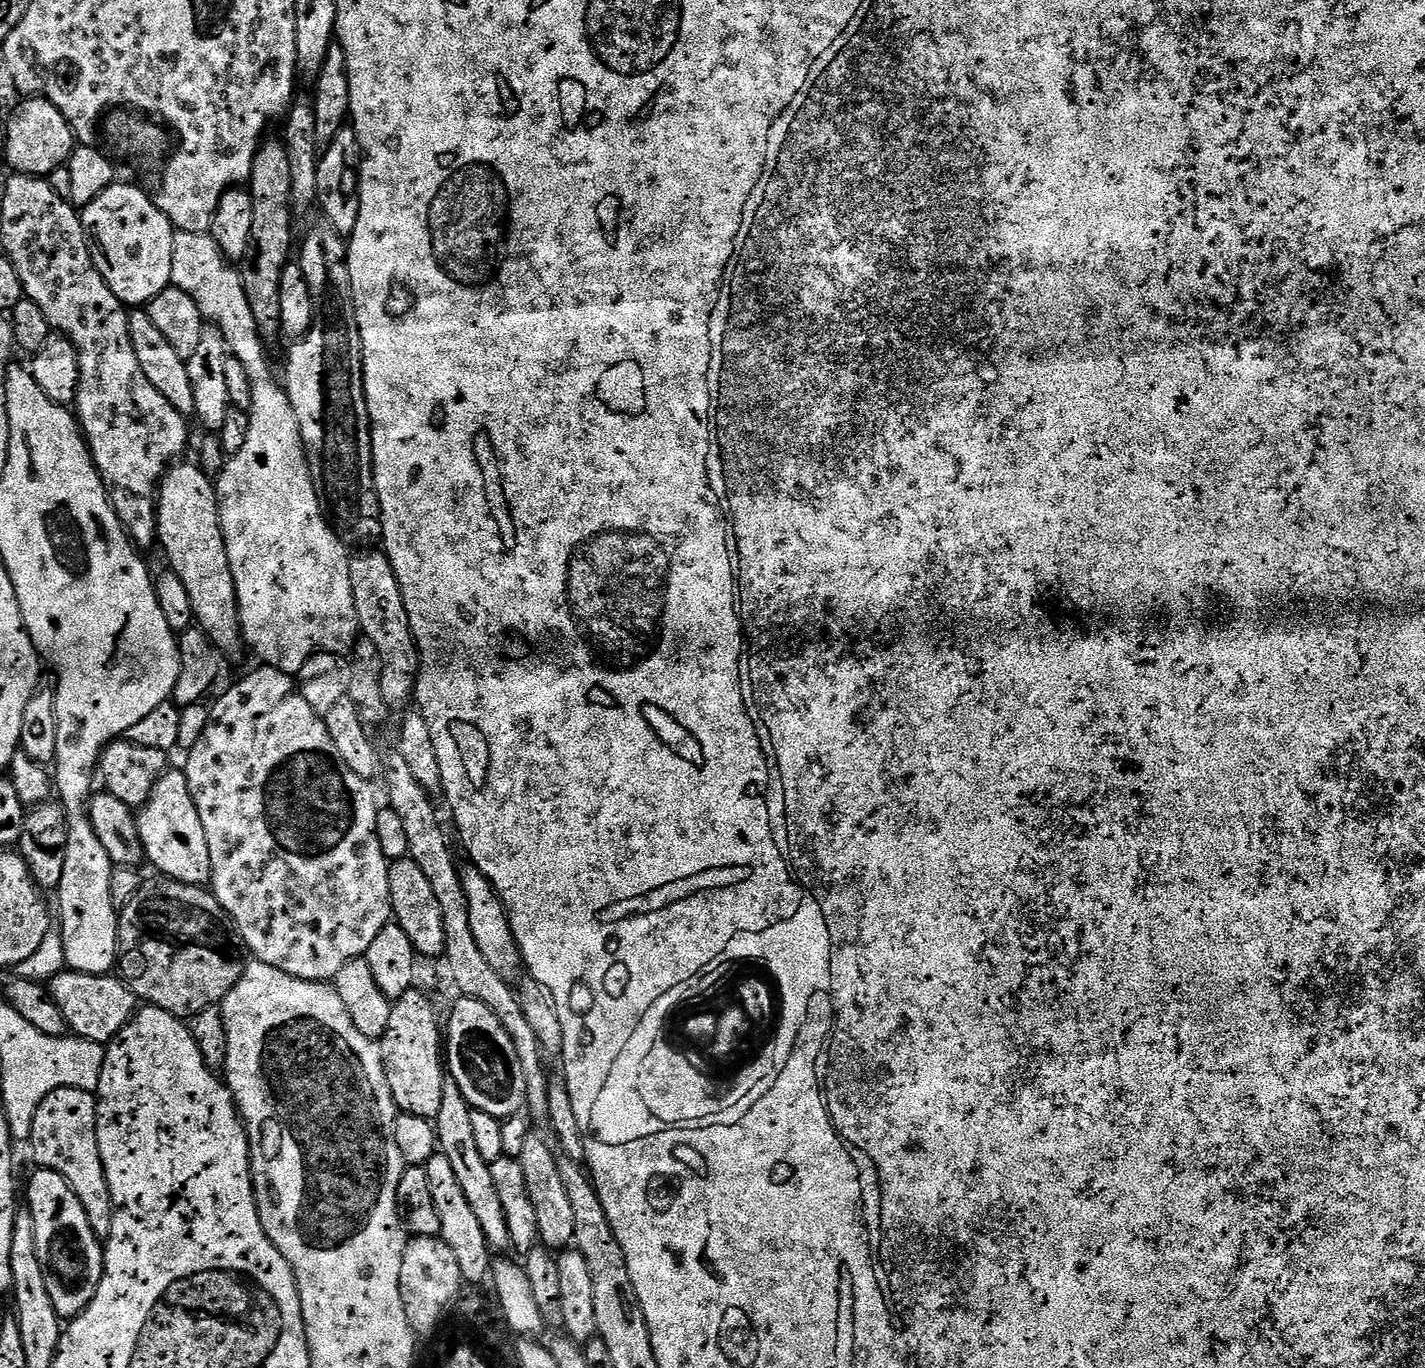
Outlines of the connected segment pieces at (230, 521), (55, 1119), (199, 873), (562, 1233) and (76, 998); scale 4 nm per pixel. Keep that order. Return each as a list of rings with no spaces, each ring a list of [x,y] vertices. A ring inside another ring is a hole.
[[[176,232],[171,287],[190,294],[190,298],[198,302],[198,310],[205,321],[222,330],[229,353],[246,366],[246,374],[252,383],[252,410],[248,418],[246,446],[227,461],[229,464],[221,470],[220,480],[218,476],[215,481],[216,497],[220,500],[220,525],[226,554],[230,558],[230,574],[234,574],[243,643],[252,647],[261,665],[289,674],[299,674],[302,666],[317,652],[339,656],[351,653],[361,630],[350,582],[350,552],[320,509],[294,406],[290,406],[283,383],[268,365],[265,341],[258,331],[258,322],[254,322],[250,302],[246,302],[246,290],[239,271],[225,258],[222,250],[218,250],[218,242],[214,242],[209,233]]]
[[[59,1088],[54,1090],[54,1094],[46,1094],[42,1106],[38,1106],[38,1114],[34,1114],[30,1147],[39,1167],[54,1170],[70,1182],[70,1190],[78,1194],[78,1202],[82,1202],[82,1210],[86,1210],[86,1218],[90,1218],[90,1226],[94,1226],[97,1236],[111,1236],[114,1209],[102,1166],[102,1154],[98,1150],[96,1096],[77,1088]]]
[[[169,770],[161,776],[160,781],[154,786],[152,797],[139,809],[138,823],[147,863],[152,863],[160,871],[157,873],[163,874],[169,880],[187,884],[204,886],[211,881],[210,846],[206,846],[206,830],[202,830],[202,818],[198,818],[198,806],[194,806],[194,798],[190,794],[188,780],[183,771]]]
[[[533,1130],[530,1138],[526,1138],[526,1146],[518,1159],[522,1166],[522,1174],[526,1174],[526,1190],[530,1190],[534,1210],[538,1210],[540,1244],[549,1250],[564,1250],[574,1241],[574,1209],[570,1206],[566,1186],[562,1186],[557,1149],[553,1141],[548,1136],[547,1138],[540,1130]]]
[[[65,970],[47,981],[48,992],[66,1018],[69,1029],[82,1040],[108,1045],[138,1011],[136,995],[116,974],[86,974]]]

